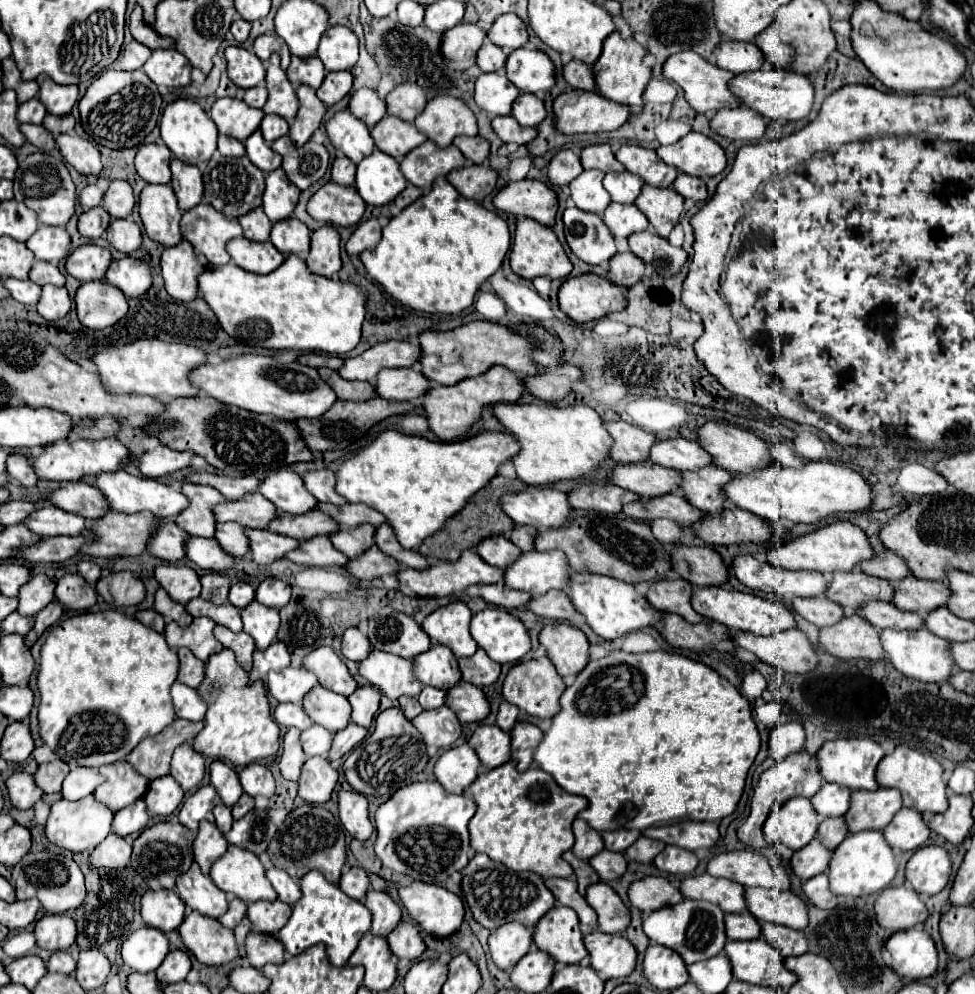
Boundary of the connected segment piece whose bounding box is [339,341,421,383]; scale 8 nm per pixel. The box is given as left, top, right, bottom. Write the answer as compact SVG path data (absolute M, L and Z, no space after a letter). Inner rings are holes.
M385 341L373 345L369 351L359 357L345 359L345 365L339 369L343 379L369 381L375 383L377 373L387 367L413 367L421 359L421 347L409 341Z

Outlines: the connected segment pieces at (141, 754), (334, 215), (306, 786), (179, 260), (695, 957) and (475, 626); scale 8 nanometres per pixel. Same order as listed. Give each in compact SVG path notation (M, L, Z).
M175 719L159 735L143 739L129 755L127 761L133 769L147 777L149 781L169 775L169 761L181 743L191 743L193 737L201 731L203 723L189 723L185 719Z
M325 183L307 203L307 213L333 227L353 227L361 221L365 201L353 187Z
M311 757L305 761L303 773L299 777L299 795L307 803L321 805L329 801L337 777L337 769L333 769L325 757Z
M189 241L167 247L161 255L161 275L167 293L177 301L193 301L197 297L197 277L209 268L204 255L195 255Z
M685 899L677 905L653 911L643 921L643 931L651 943L661 943L661 945L677 951L687 965L719 955L727 941L725 925L723 925L723 911L717 909L717 905L713 905L713 903L691 901L691 899Z
M489 607L473 615L471 637L499 665L517 663L531 649L525 625L503 607Z

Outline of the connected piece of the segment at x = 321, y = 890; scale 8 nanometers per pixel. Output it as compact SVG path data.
M309 871L299 887L303 897L293 905L293 915L289 923L279 931L279 939L285 945L289 955L299 955L307 947L323 943L327 947L327 957L335 967L343 967L349 955L357 949L359 939L369 931L371 913L365 909L361 901L347 897L337 885L325 881L325 877L317 871Z

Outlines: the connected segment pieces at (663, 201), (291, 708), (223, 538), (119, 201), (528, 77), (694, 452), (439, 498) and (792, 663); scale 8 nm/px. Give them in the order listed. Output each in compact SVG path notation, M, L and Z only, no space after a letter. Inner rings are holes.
M643 185L643 191L635 199L635 205L649 219L657 235L667 239L671 229L679 223L683 211L683 197L671 187L657 189L651 185Z
M281 703L277 705L275 713L273 713L275 721L279 723L279 727L297 727L297 729L307 729L313 725L313 721L309 721L307 713L301 709L301 705L295 705L295 703Z
M217 523L215 537L221 543L221 547L237 559L249 553L249 539L245 535L245 529L237 523Z
M111 181L109 189L103 195L101 207L115 219L123 219L131 213L135 205L135 197L131 191L131 185L127 181Z
M519 47L509 53L507 77L521 93L543 95L555 85L555 67L551 59L537 49Z
M671 439L659 441L651 449L651 461L675 471L697 471L711 463L711 455L697 441Z
M383 431L369 447L345 461L337 471L337 493L349 503L363 503L377 509L389 519L389 525L397 533L397 539L407 549L417 549L427 537L443 529L445 521L459 513L477 491L481 491L499 471L499 465L511 461L519 453L519 443L509 433L483 431L469 439L459 441L429 441L425 437L405 435L399 431Z
M789 629L789 633L781 633L773 637L735 633L733 639L739 647L755 653L761 661L769 663L775 669L783 669L787 673L803 675L819 665L815 647L799 629Z

